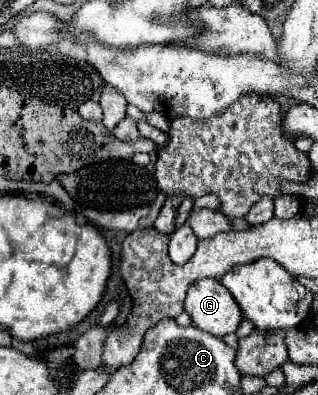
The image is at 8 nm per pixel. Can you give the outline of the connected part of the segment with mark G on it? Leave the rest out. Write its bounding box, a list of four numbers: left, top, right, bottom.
[185,279,243,337]

